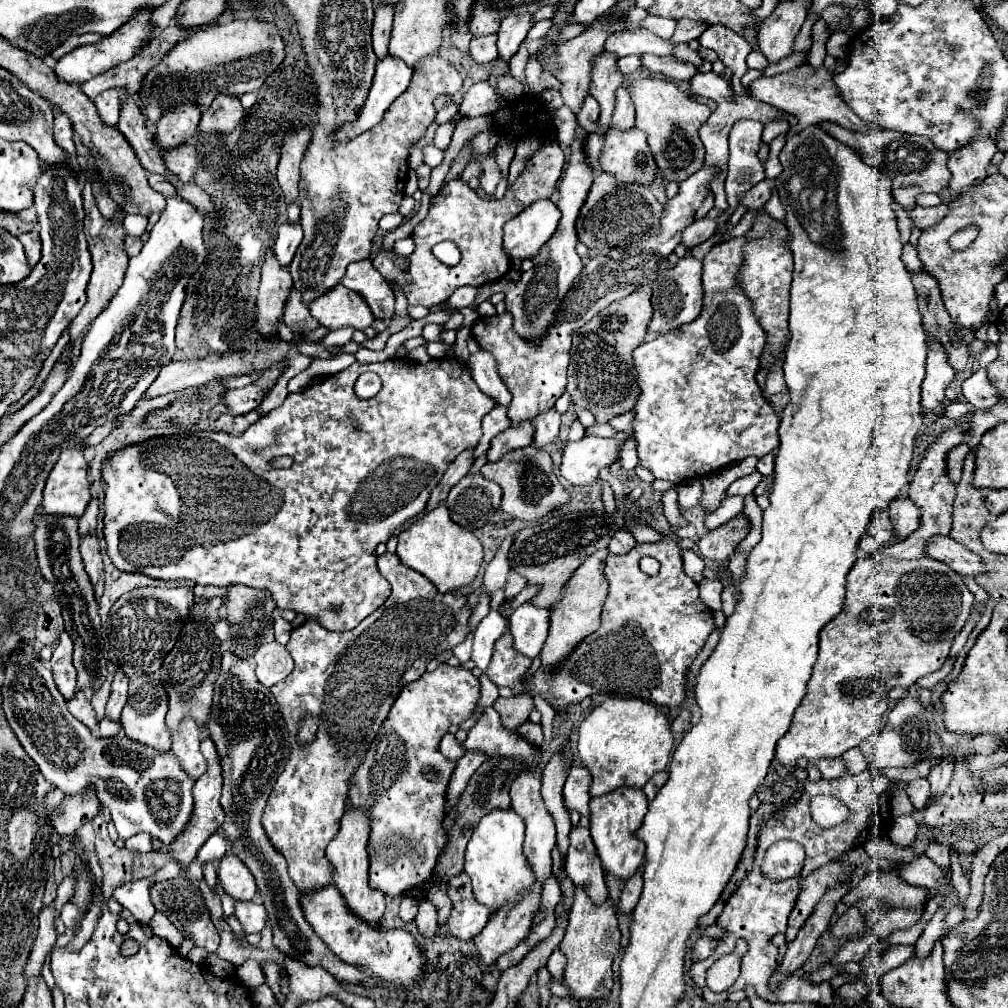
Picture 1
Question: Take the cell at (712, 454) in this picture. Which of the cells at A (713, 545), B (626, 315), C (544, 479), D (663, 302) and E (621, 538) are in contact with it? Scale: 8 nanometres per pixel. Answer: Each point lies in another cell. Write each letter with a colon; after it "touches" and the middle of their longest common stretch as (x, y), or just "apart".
A: apart
B: touches (635, 375)
C: apart
D: touches (701, 308)
E: apart

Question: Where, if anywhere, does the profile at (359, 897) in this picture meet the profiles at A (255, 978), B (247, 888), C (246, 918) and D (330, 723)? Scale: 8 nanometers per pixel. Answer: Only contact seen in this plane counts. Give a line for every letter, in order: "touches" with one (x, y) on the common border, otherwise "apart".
A: apart
B: apart
C: apart
D: touches (327, 845)

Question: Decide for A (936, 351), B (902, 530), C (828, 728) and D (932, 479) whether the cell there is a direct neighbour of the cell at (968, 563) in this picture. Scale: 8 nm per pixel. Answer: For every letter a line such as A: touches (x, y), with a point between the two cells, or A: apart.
A: apart
B: apart
C: touches (946, 564)
D: touches (931, 537)

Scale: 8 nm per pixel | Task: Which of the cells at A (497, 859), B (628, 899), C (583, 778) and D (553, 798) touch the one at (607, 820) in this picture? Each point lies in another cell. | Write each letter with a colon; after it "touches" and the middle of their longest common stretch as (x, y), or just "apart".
A: apart
B: touches (636, 871)
C: touches (588, 807)
D: apart

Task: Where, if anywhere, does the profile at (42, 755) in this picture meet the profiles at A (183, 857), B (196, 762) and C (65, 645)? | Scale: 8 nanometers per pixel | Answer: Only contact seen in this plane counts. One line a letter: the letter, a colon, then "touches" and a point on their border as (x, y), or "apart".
A: touches (188, 817)
B: touches (181, 765)
C: touches (57, 687)

